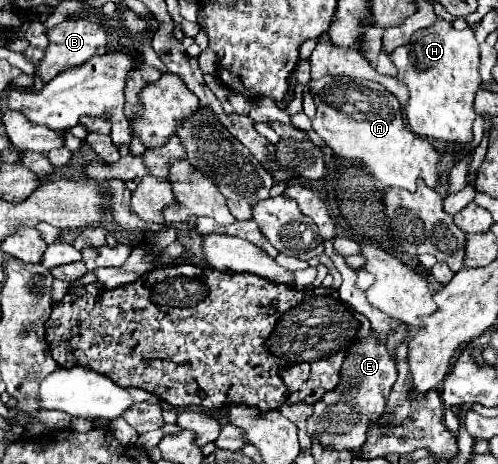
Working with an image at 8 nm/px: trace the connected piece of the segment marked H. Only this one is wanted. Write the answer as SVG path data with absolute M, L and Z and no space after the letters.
M436 19L432 27L420 29L414 39L392 53L398 67L398 79L408 85L410 103L406 107L406 121L416 135L438 141L472 141L472 123L476 113L472 109L474 93L482 85L480 79L480 47L470 27L458 31L448 21Z

